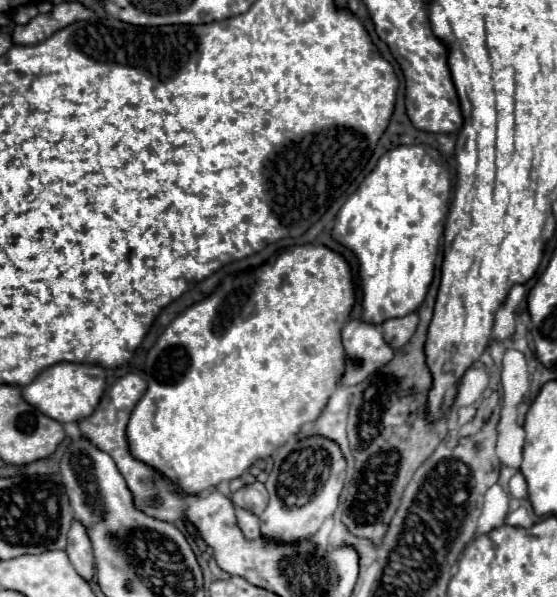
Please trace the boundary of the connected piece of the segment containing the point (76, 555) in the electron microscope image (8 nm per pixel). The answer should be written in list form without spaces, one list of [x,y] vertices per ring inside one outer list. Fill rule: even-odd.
[[[73,521],[69,533],[67,533],[67,555],[73,563],[73,567],[77,569],[77,573],[81,577],[85,577],[87,581],[91,581],[95,565],[93,565],[93,547],[89,541],[89,535],[85,533],[85,527],[81,525],[81,521]]]

